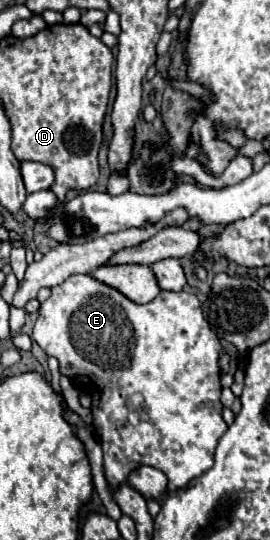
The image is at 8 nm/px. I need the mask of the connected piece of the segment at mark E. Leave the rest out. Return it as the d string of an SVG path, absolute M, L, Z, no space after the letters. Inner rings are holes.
M72 275L64 283L52 287L52 295L40 305L38 319L34 323L32 339L46 351L46 355L54 355L60 361L60 373L62 375L70 377L76 385L80 385L80 391L84 391L92 397L92 417L94 417L94 425L96 425L96 431L100 435L100 445L102 445L102 451L104 451L104 475L106 475L106 481L108 481L108 489L112 493L118 491L118 487L122 483L128 483L128 475L136 467L142 467L142 465L150 465L150 467L155 467L166 473L168 491L174 491L178 487L186 487L190 479L202 475L204 471L208 471L212 467L216 443L228 429L228 425L222 419L222 403L220 403L218 357L220 357L222 345L220 345L216 333L208 327L208 321L202 315L202 305L192 291L188 291L188 289L178 291L178 293L162 291L154 301L138 305L138 303L126 299L116 289L96 281L90 275Z

